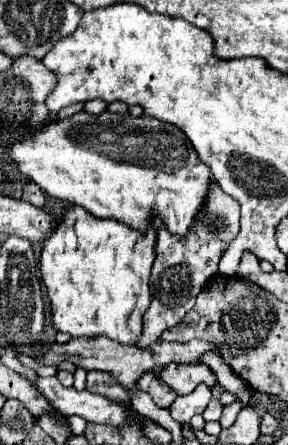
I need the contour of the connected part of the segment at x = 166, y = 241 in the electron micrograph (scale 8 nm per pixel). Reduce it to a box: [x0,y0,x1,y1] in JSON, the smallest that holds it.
[136,185,238,347]

